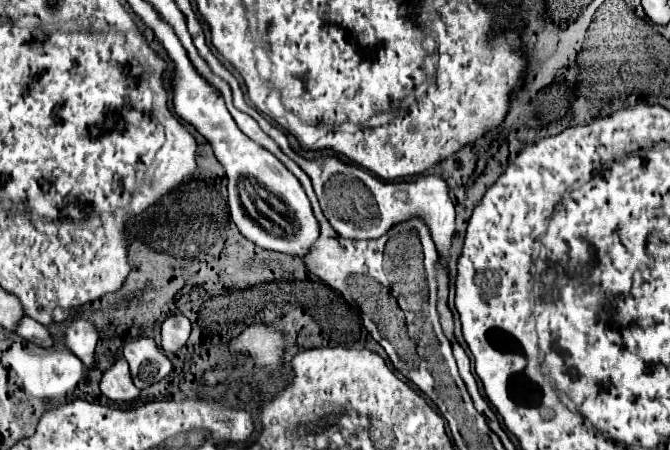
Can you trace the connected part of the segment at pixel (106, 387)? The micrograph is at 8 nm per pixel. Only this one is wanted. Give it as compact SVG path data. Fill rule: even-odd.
M118 358L102 376L100 382L100 390L106 398L110 400L134 400L138 398L140 390L134 386L130 370L128 370L128 362L124 358Z

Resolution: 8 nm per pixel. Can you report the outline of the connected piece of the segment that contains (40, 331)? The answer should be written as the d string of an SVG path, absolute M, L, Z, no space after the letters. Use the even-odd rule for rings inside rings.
M22 316L18 320L16 334L22 336L22 338L26 338L26 340L30 340L30 342L34 342L34 344L38 344L38 346L44 346L44 348L52 346L52 338L48 334L48 328L42 326L42 324L38 324L36 320L30 320L28 316Z

